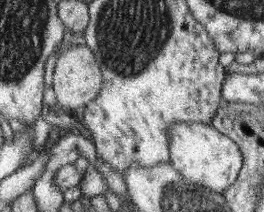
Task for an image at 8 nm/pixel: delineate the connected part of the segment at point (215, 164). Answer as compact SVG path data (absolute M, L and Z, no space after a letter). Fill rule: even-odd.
M175 123L170 129L171 165L189 183L222 194L234 184L242 168L242 153L238 144L219 132L213 125Z

